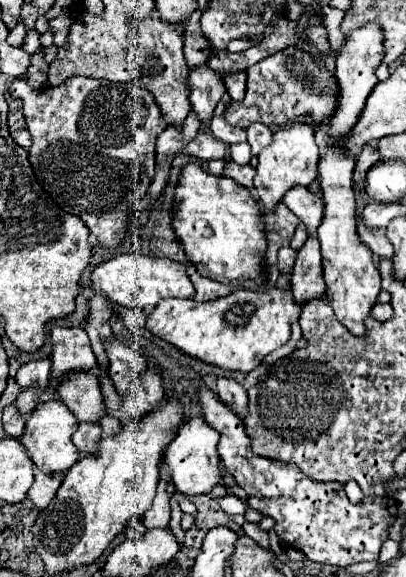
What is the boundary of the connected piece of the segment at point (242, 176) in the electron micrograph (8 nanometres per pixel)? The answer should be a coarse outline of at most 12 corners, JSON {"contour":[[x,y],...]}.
{"contour":[[227,161],[225,177],[253,187],[255,167]]}

